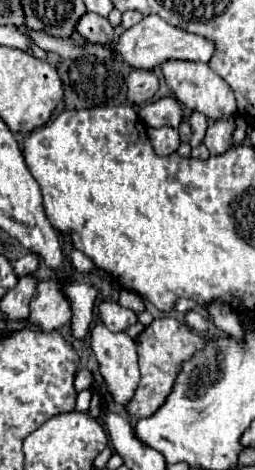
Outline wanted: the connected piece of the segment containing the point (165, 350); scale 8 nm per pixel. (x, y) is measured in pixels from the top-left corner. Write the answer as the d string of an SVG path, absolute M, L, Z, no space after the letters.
M162 317L154 319L144 331L136 337L136 349L138 349L138 363L140 363L140 385L136 387L136 393L132 395L132 401L128 401L126 411L134 417L150 417L154 415L166 401L166 397L172 393L172 385L176 383L180 365L188 361L188 357L194 357L200 349L204 349L206 339L180 323L174 317Z

